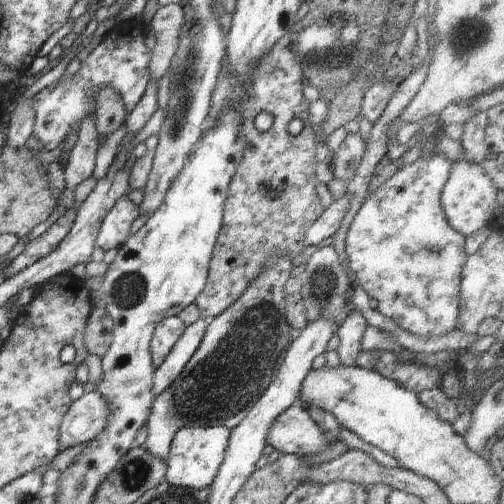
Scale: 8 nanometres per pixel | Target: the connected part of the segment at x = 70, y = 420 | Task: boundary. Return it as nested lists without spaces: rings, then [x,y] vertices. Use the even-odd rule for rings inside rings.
[[[96,391],[83,394],[75,400],[64,415],[59,428],[58,454],[92,440],[106,424],[107,404]]]

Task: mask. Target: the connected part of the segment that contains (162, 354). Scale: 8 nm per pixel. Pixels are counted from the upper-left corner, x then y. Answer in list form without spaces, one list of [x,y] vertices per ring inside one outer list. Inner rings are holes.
[[[178,315],[165,318],[156,326],[150,343],[152,364],[159,367],[187,326]]]

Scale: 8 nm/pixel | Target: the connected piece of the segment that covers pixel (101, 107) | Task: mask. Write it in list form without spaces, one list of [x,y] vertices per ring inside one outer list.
[[[104,85],[95,94],[97,141],[102,144],[110,134],[116,132],[124,124],[126,116],[122,97],[110,85]]]

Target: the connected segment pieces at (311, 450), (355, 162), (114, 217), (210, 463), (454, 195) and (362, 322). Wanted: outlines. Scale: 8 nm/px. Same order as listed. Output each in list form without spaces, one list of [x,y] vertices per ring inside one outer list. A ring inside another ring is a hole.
[[[294,404],[278,415],[266,435],[265,444],[276,448],[282,455],[306,456],[323,451],[338,440],[338,437],[334,441],[326,437],[309,412]]]
[[[348,133],[339,148],[329,157],[333,176],[348,184],[357,173],[364,151],[365,142],[362,136],[359,133]]]
[[[128,195],[118,199],[103,220],[95,246],[105,252],[110,248],[119,248],[128,238],[130,226],[138,216],[138,207],[130,202]]]
[[[184,427],[176,431],[172,439],[169,455],[165,458],[165,480],[177,487],[203,489],[214,482],[225,452],[229,445],[231,431],[226,427]]]
[[[460,159],[452,161],[452,164],[449,177],[441,192],[442,208],[450,226],[465,237],[480,229],[489,229],[490,222],[498,216],[502,207],[503,200],[500,190],[485,168],[475,162]]]
[[[351,307],[346,318],[337,328],[340,345],[336,349],[336,352],[338,353],[342,365],[349,367],[357,365],[357,354],[362,351],[360,341],[367,326],[368,321],[364,319],[362,313]]]

